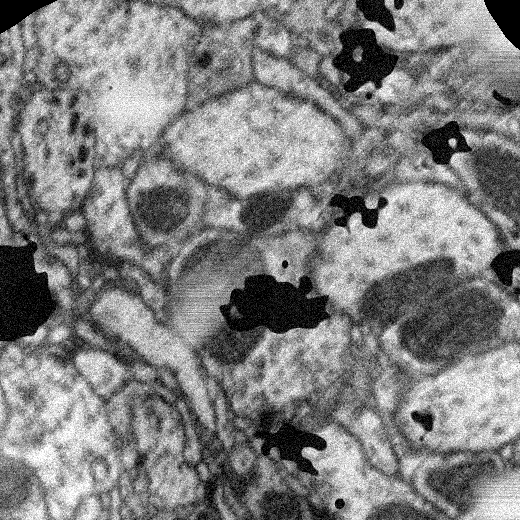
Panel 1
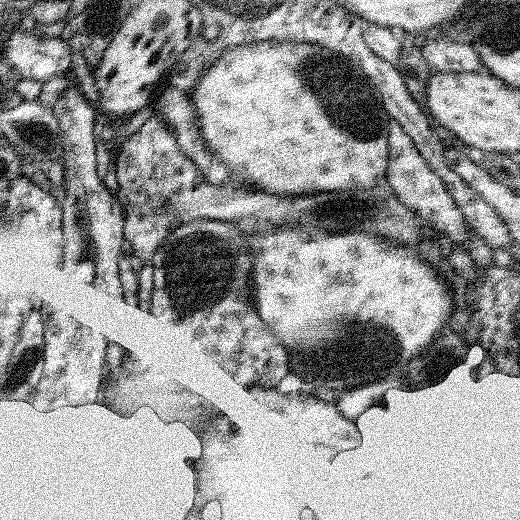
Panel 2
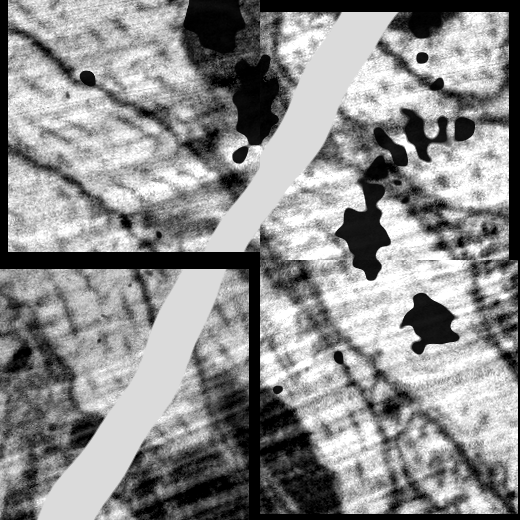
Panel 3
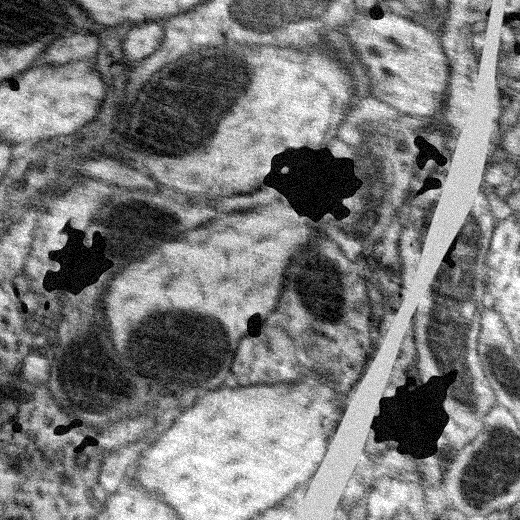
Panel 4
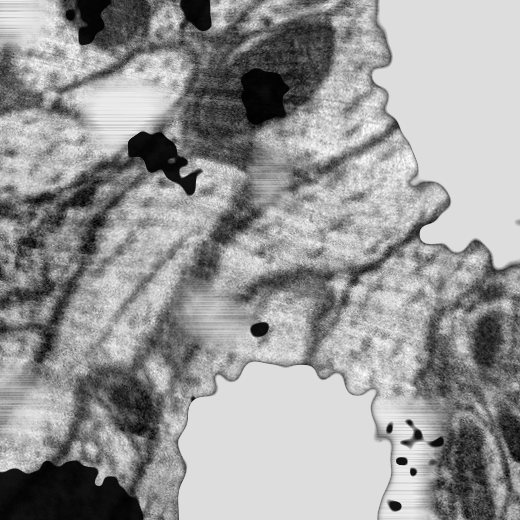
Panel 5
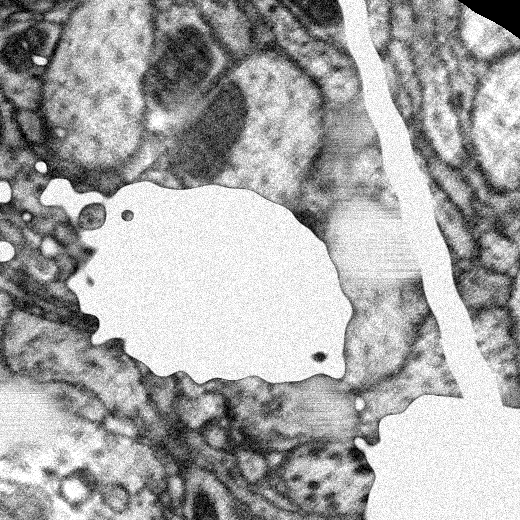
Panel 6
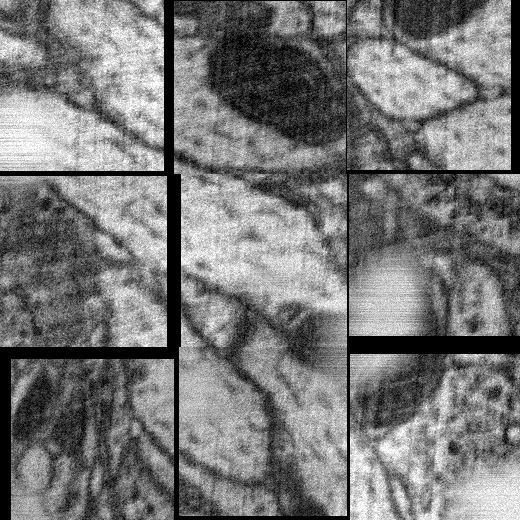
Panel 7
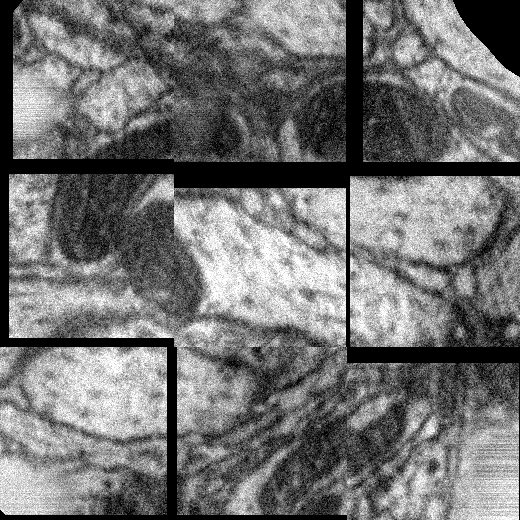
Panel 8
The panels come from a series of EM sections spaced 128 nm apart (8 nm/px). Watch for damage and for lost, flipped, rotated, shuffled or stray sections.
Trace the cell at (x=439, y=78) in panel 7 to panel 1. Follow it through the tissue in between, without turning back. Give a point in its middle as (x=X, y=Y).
(x=425, y=14)

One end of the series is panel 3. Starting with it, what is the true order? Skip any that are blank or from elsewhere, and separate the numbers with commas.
3, 5, 7, 8, 4, 2, 6, 1

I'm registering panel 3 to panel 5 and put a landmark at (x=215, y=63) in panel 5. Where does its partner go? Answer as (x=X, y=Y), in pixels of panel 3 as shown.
(x=274, y=47)

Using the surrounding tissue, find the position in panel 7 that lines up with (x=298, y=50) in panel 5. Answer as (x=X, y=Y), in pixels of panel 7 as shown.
(x=228, y=59)

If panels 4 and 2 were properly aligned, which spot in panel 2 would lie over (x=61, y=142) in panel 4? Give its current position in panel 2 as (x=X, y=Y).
(x=445, y=137)

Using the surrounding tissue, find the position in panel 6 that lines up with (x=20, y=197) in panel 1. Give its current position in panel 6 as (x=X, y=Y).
(x=301, y=506)

